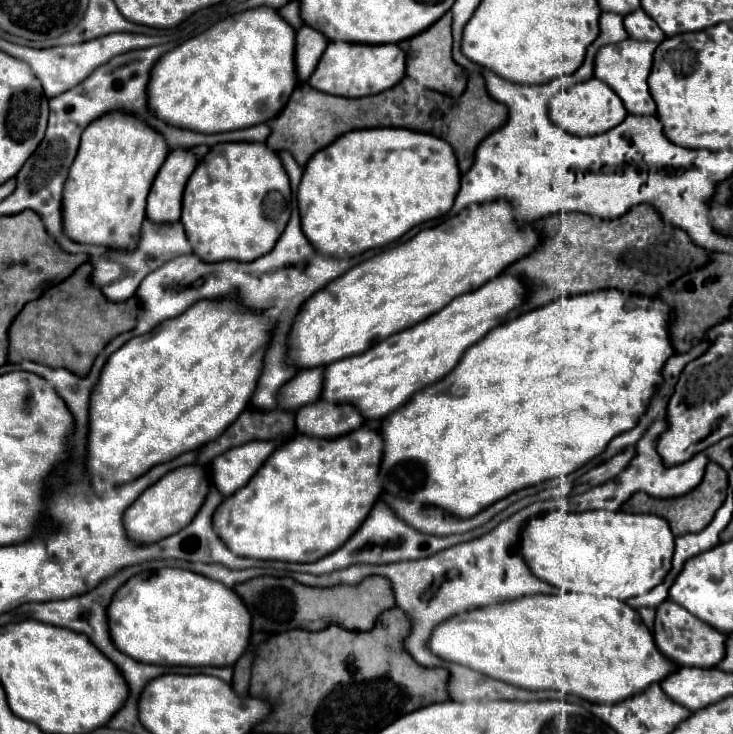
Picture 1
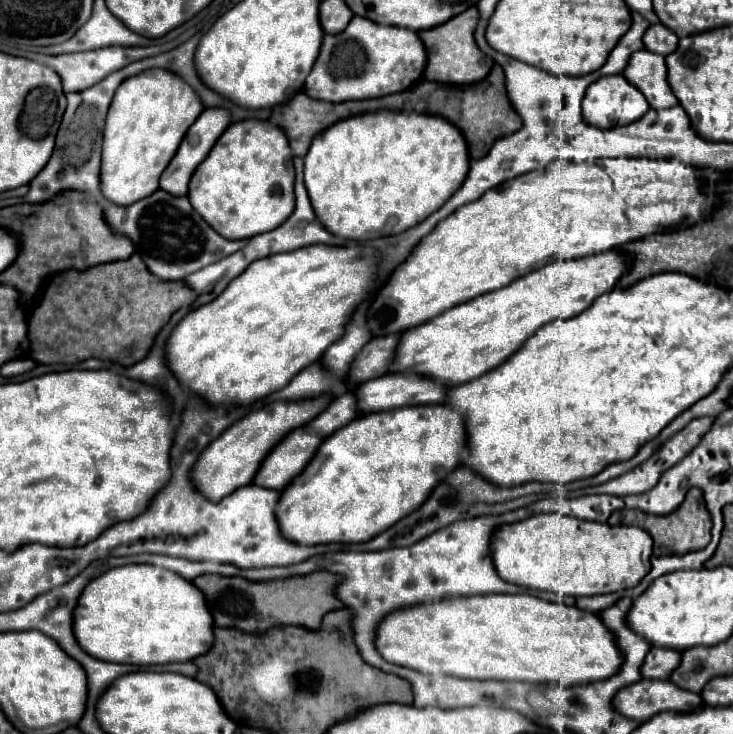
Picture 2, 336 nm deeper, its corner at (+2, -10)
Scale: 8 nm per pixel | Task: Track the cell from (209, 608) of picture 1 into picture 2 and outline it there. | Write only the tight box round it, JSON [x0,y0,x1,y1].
[74,564,214,666]

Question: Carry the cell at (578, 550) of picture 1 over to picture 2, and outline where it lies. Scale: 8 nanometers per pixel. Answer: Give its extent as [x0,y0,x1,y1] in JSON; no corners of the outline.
[490,512,652,598]

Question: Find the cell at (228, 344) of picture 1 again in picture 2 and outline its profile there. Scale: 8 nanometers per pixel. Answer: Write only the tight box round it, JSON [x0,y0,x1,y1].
[166,244,376,410]

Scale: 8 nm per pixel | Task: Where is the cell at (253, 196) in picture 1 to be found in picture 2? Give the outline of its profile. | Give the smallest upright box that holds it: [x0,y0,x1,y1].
[188,120,294,240]

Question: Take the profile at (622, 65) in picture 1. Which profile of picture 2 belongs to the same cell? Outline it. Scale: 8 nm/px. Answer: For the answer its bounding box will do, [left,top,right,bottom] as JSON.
[622,50,678,108]

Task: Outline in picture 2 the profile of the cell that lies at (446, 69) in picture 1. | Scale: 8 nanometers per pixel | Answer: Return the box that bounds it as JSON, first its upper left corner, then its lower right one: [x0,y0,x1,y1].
[418,6,494,84]

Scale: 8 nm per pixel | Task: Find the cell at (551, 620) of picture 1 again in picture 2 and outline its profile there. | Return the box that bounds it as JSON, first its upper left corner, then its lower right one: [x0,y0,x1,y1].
[376,594,624,686]

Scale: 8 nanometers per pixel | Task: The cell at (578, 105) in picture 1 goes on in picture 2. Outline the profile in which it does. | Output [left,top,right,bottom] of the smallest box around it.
[582,74,648,128]

